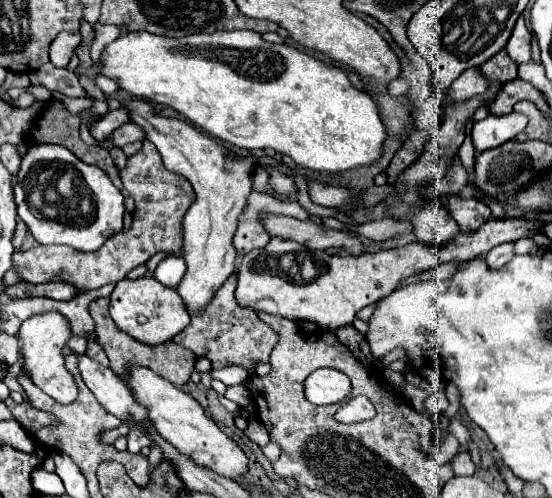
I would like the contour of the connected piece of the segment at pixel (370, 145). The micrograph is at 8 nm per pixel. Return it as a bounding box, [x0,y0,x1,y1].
[98,30,386,172]

